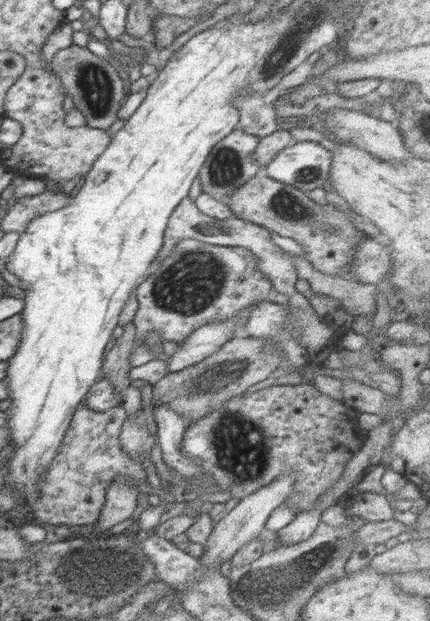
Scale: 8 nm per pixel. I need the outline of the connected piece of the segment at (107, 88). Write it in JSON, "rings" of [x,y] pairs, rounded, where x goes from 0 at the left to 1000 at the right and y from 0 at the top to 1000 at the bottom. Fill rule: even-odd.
{"rings":[[[167,72],[135,82],[119,95],[116,106],[140,126],[153,153],[167,155],[174,172],[193,182],[209,206],[247,209],[274,192],[272,182],[291,158],[288,137],[267,101],[212,85],[198,76]]]}

